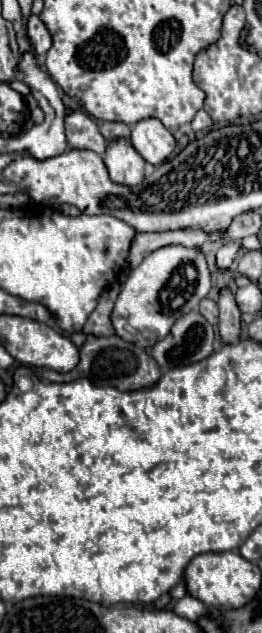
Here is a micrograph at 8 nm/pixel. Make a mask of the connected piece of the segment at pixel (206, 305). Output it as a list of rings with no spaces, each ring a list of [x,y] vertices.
[[[204,299],[204,301],[200,301],[200,309],[198,309],[212,325],[218,325],[218,305],[216,305],[216,301],[212,301],[212,299]]]

